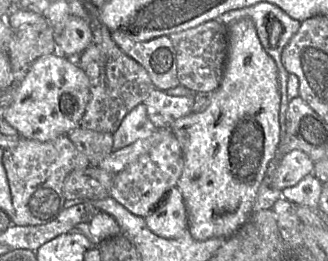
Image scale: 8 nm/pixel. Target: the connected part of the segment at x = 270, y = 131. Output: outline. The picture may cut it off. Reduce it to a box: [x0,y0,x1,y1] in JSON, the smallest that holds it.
[171,18,280,241]

